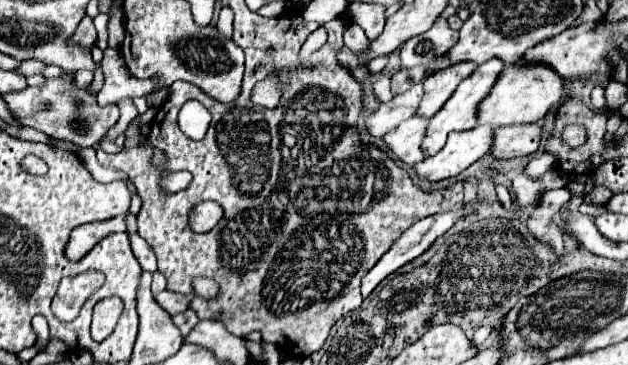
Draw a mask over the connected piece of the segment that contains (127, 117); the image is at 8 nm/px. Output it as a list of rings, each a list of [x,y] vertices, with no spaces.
[[[125,98],[125,100],[119,100],[117,102],[117,106],[119,106],[119,112],[121,112],[121,118],[119,118],[119,122],[111,128],[113,132],[109,132],[111,136],[109,136],[109,140],[115,140],[121,132],[125,132],[127,130],[127,126],[139,116],[137,114],[137,108],[135,108],[135,104],[133,104],[133,100],[131,98]]]

